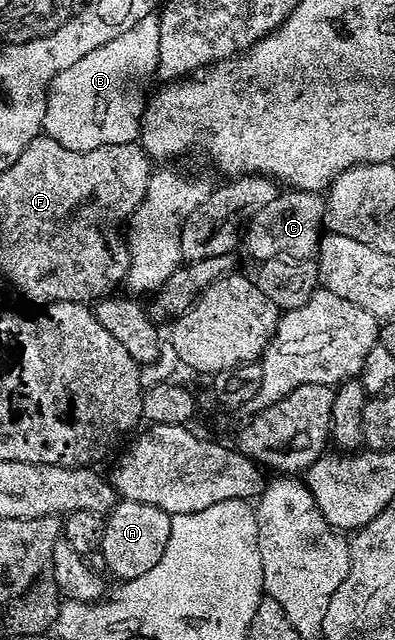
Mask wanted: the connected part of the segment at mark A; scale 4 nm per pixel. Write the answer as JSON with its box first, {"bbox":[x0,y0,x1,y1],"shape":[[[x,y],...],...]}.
{"bbox":[98,499,172,581],"shape":[[[121,499],[107,513],[98,556],[104,559],[105,566],[117,576],[117,581],[138,578],[146,574],[146,570],[158,566],[158,558],[162,558],[168,545],[171,521],[172,517],[168,512],[158,510],[158,506],[146,506],[146,502]]]}

